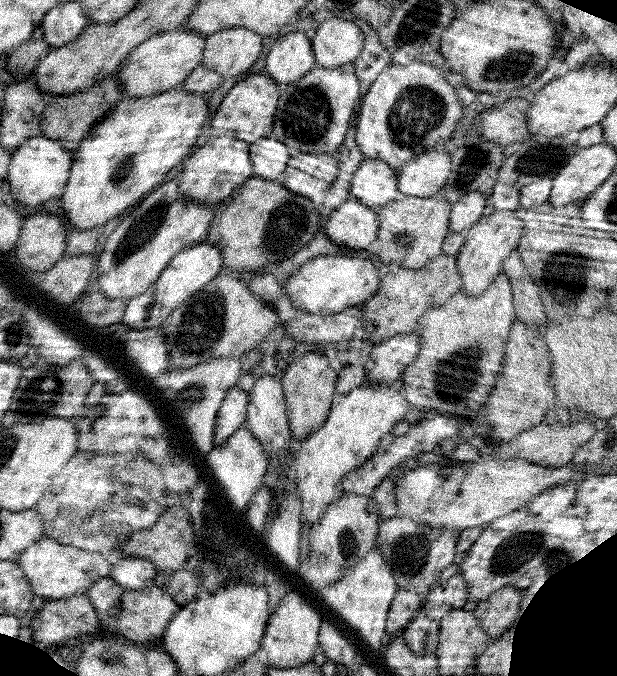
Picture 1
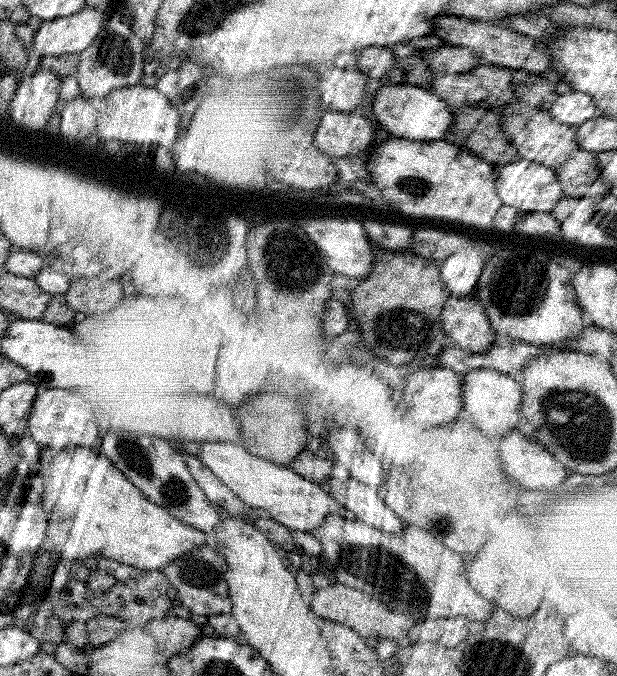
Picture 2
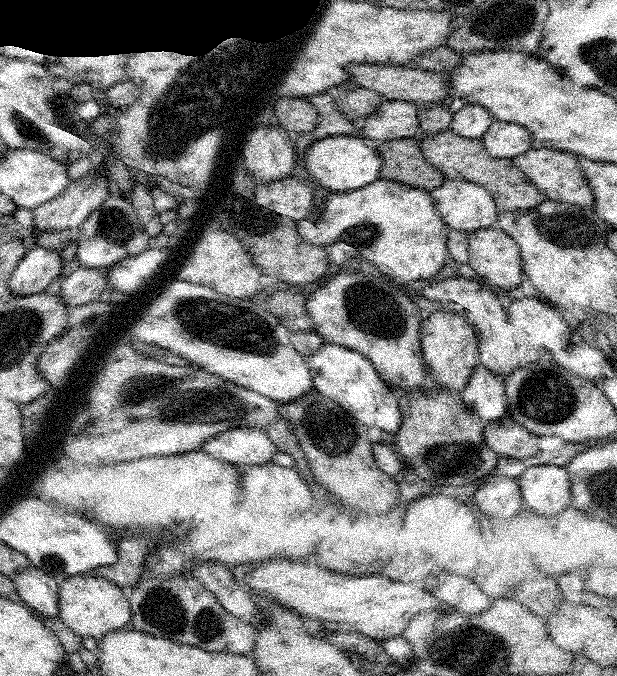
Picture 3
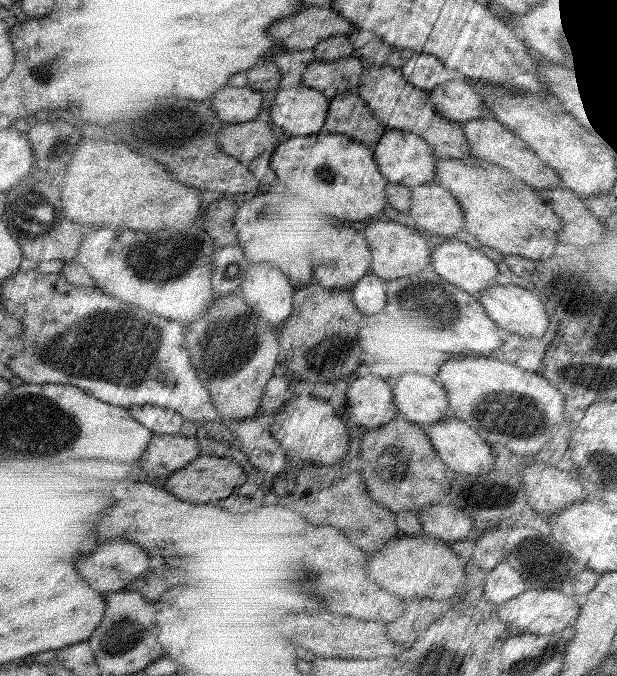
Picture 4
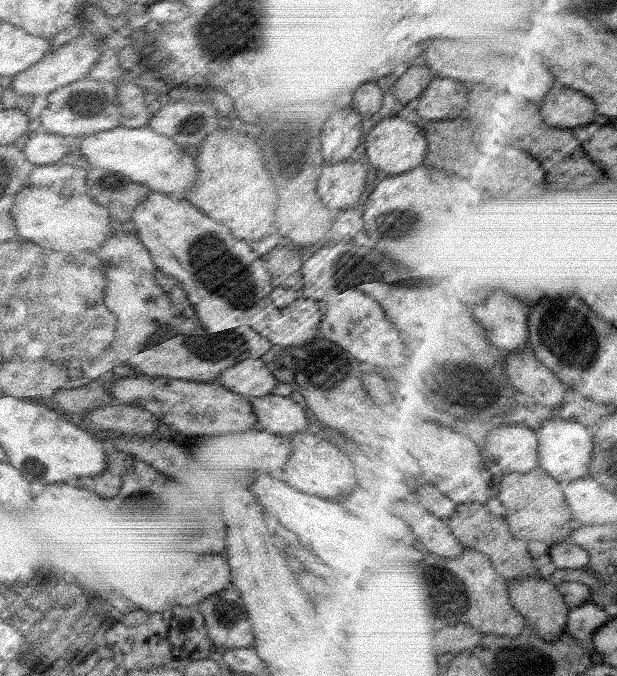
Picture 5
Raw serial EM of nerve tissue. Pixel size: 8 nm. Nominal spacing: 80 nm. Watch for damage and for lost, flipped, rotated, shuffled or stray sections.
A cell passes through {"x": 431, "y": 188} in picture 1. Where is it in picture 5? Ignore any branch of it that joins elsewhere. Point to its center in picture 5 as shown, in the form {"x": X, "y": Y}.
{"x": 593, "y": 507}

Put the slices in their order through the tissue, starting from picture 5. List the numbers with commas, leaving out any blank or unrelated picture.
5, 3, 2, 1, 4

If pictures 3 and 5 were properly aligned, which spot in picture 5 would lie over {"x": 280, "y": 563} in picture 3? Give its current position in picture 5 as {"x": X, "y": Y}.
{"x": 250, "y": 473}

